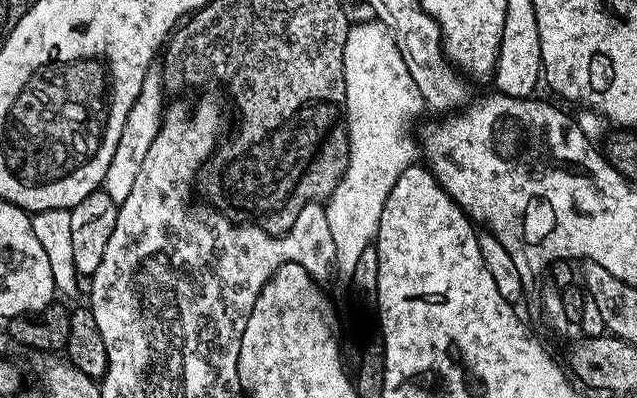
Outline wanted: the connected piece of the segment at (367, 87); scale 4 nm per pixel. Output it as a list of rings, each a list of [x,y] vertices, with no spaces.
[[[377,19],[369,20],[359,25],[351,24],[344,43],[344,120],[350,154],[340,183],[336,183],[324,205],[328,231],[332,231],[332,247],[336,247],[336,281],[343,287],[349,286],[352,271],[356,271],[356,262],[360,260],[360,251],[369,246],[368,239],[376,239],[378,236],[382,208],[392,187],[396,187],[396,179],[400,179],[407,167],[415,164],[420,157],[420,141],[417,136],[414,138],[414,124],[418,116],[424,113],[420,87],[416,87],[412,75],[408,75],[404,55],[400,55],[400,47],[396,47],[396,39],[392,39],[388,27],[384,27],[384,23]]]

